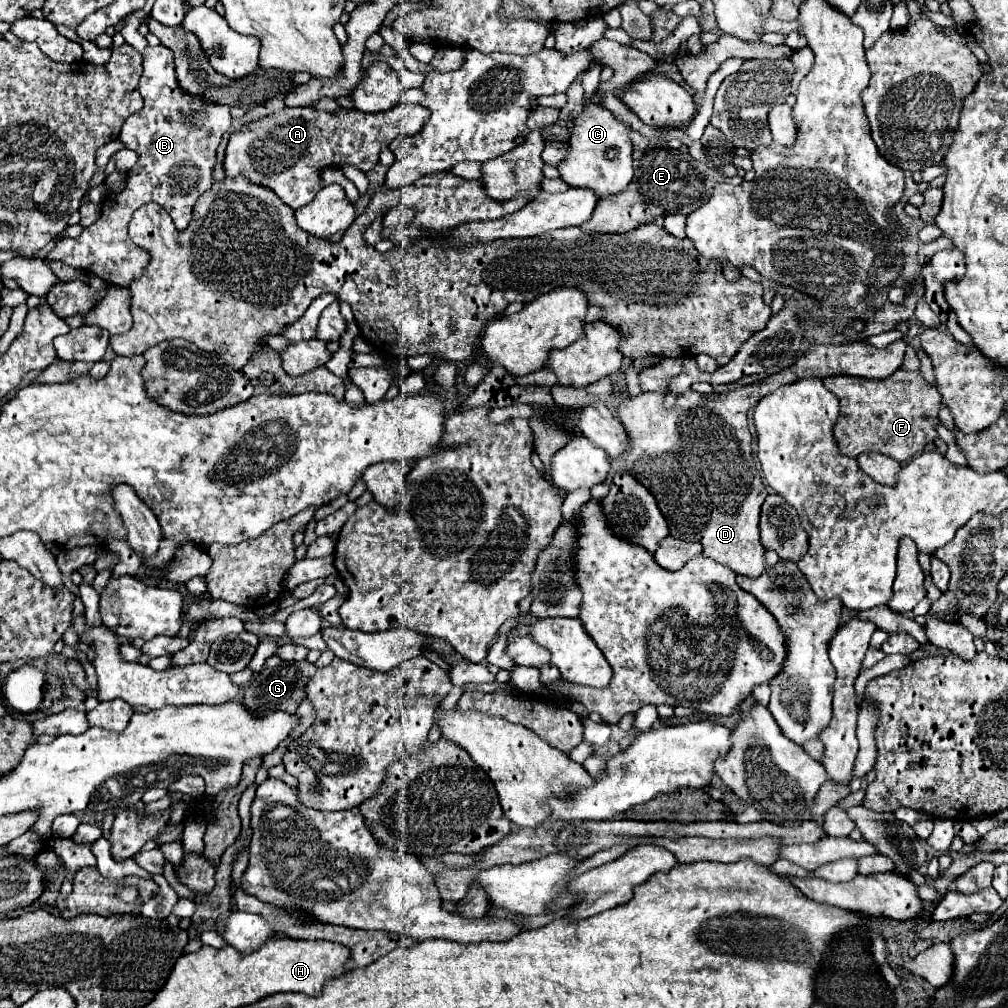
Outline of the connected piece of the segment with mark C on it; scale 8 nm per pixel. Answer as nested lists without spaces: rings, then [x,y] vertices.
[[[597,104],[585,106],[573,122],[567,158],[559,164],[561,180],[571,188],[591,188],[599,198],[623,192],[633,178],[633,148],[629,142],[629,132],[631,128],[619,122],[607,108]]]

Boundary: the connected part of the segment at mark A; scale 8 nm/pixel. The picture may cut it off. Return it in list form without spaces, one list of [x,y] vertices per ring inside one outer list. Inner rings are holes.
[[[403,100],[391,108],[391,112],[381,114],[363,114],[345,108],[335,114],[317,108],[283,108],[231,134],[223,170],[227,178],[243,176],[251,184],[269,188],[289,208],[299,210],[311,204],[323,188],[321,170],[351,164],[361,172],[369,172],[377,164],[379,152],[385,150],[391,140],[397,136],[413,136],[425,124],[427,116],[427,108]]]

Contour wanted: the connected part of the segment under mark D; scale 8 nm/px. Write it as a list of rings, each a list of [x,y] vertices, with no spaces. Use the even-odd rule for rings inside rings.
[[[903,340],[887,348],[873,348],[865,342],[811,346],[791,368],[763,382],[723,394],[701,394],[691,388],[683,392],[671,408],[663,402],[669,388],[643,392],[619,404],[619,420],[629,434],[629,450],[623,462],[655,496],[671,536],[697,540],[707,558],[729,566],[741,576],[757,578],[765,570],[765,548],[759,540],[759,512],[767,498],[767,488],[751,454],[753,438],[747,426],[747,410],[771,390],[809,376],[827,378],[847,374],[883,380],[901,368],[905,346]]]

